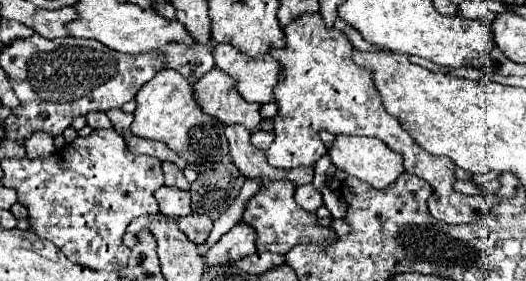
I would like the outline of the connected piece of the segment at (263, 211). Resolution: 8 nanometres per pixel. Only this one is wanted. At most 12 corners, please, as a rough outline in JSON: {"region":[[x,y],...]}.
{"region":[[271,182],[241,220],[257,250],[287,254],[297,244],[329,246],[331,228],[303,210],[293,182]]}

